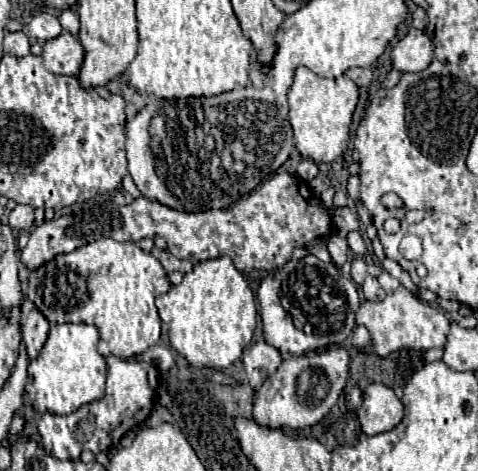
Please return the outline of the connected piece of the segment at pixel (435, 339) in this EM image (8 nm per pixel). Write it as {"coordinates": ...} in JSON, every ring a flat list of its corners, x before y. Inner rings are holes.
{"coordinates":[[400,286,396,292,388,294,382,302,364,302,356,312,356,324,364,324,370,330,374,352,378,356,388,356,400,348,414,348,414,350,430,350,430,348,444,348,446,336,450,330,448,318,434,306,424,304,416,294,408,292]]}

